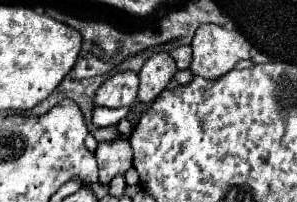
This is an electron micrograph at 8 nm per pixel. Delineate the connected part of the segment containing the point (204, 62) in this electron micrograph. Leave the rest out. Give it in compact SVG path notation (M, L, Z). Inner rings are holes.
M203 24L197 28L191 42L193 62L191 72L207 80L217 80L231 72L239 60L251 60L253 48L239 32L217 24Z

